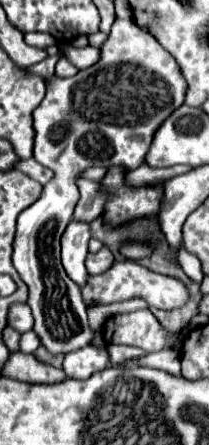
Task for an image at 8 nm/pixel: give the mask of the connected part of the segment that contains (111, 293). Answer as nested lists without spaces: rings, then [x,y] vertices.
[[[133,260],[115,262],[113,268],[109,268],[109,272],[105,272],[101,276],[89,276],[87,286],[81,288],[81,292],[83,292],[83,298],[87,304],[111,304],[111,302],[129,300],[133,296],[141,296],[147,300],[149,306],[161,308],[161,310],[181,308],[189,300],[189,288],[179,278],[151,272]]]

